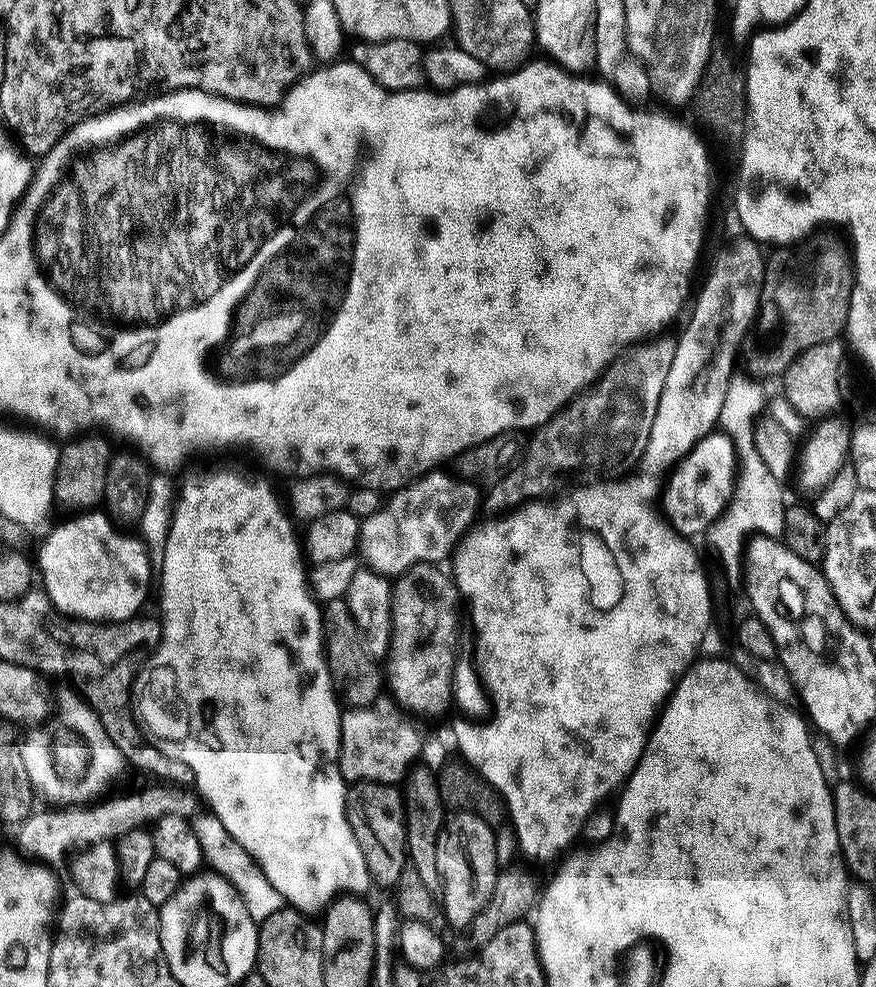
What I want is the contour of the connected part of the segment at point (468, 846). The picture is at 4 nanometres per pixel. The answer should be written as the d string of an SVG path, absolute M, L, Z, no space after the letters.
M453 811L445 819L440 837L437 838L438 874L444 881L442 909L447 923L457 930L464 930L476 914L483 909L491 898L496 868L496 836L493 825L486 823L469 812Z

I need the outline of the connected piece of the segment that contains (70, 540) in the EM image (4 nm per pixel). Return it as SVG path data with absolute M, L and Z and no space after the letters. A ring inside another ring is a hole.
M84 510L73 516L76 516L73 520L62 521L40 544L38 580L39 583L40 580L44 583L41 584L42 591L48 595L53 609L64 618L107 622L109 624L116 624L119 620L135 617L143 609L140 607L143 606L144 599L148 596L148 587L151 584L153 587L154 584L153 557L149 553L148 545L140 538L130 541L128 549L124 552L124 564L119 564L112 557L111 550L104 545L104 540L108 540L112 536L113 521L100 510Z

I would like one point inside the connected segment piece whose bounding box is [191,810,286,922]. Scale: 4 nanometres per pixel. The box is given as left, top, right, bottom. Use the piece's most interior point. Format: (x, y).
(223, 854)

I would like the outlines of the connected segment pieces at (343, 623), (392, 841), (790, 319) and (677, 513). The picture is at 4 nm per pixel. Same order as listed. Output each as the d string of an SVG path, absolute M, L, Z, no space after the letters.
M343 599L333 600L323 609L324 630L326 633L326 655L332 686L336 689L339 699L348 708L364 708L375 702L382 695L382 672L371 656L364 651L360 632L356 629L354 618L350 614L347 603Z
M369 780L353 783L348 788L348 821L354 830L354 838L358 838L362 858L366 858L368 873L373 881L384 888L396 886L404 869L410 864L405 793L394 784Z
M805 243L803 246L792 246L787 250L776 250L773 256L767 257L762 268L762 283L768 288L768 300L780 308L776 316L784 316L784 324L788 324L788 340L784 340L784 348L772 356L772 360L764 360L764 364L756 364L756 376L759 372L768 372L775 377L783 374L806 350L818 346L827 340L835 340L845 331L848 322L848 307L852 293L853 273L850 271L849 259L836 248L815 248Z
M716 430L712 434L716 440L704 436L690 451L676 460L671 469L673 472L668 476L668 485L664 488L664 512L669 520L667 523L673 533L684 538L692 538L690 536L696 536L699 532L707 533L732 500L728 484L734 488L736 486L736 445L728 448L728 444L733 441L728 436L720 440L723 431Z

